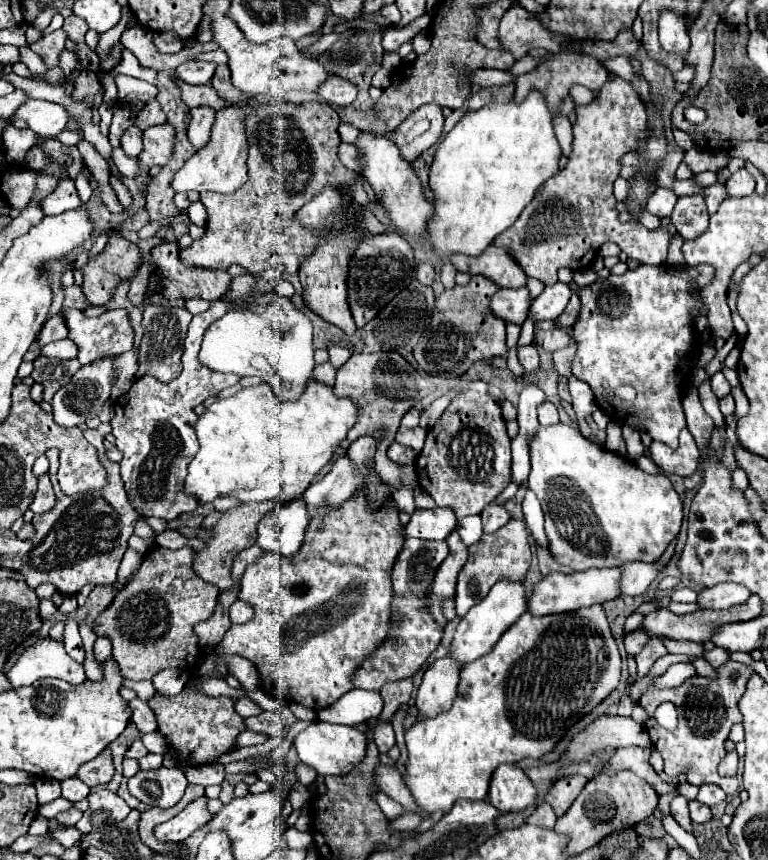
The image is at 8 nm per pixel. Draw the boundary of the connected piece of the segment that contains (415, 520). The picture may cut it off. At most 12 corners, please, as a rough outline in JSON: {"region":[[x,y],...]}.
{"region":[[449,507],[417,509],[405,535],[447,539],[457,517]]}

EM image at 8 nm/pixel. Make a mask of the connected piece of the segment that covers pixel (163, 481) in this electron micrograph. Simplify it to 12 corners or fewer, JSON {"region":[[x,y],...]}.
{"region":[[195,315],[183,373],[141,377],[115,401],[121,477],[141,517],[175,519],[197,455],[193,409],[239,381],[199,363]]}

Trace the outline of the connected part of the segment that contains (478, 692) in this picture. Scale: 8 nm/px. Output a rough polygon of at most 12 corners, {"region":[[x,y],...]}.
{"region":[[601,605],[529,611],[405,731],[423,813],[481,801],[617,689]]}

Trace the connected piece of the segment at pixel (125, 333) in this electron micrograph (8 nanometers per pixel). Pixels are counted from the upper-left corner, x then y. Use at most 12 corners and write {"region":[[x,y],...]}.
{"region":[[61,309],[77,359],[93,363],[133,347],[127,311],[85,317]]}

